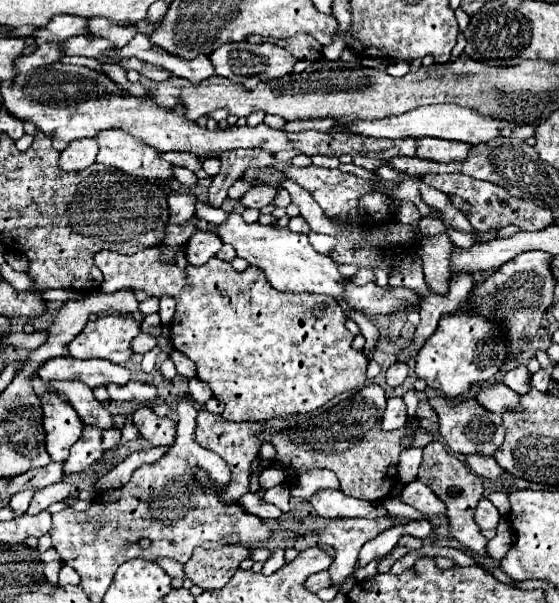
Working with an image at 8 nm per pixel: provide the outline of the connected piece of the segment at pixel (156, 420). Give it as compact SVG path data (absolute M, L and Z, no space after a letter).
M139 408L133 412L133 424L153 446L171 446L175 444L175 426L177 422L171 418L159 418L151 408Z

